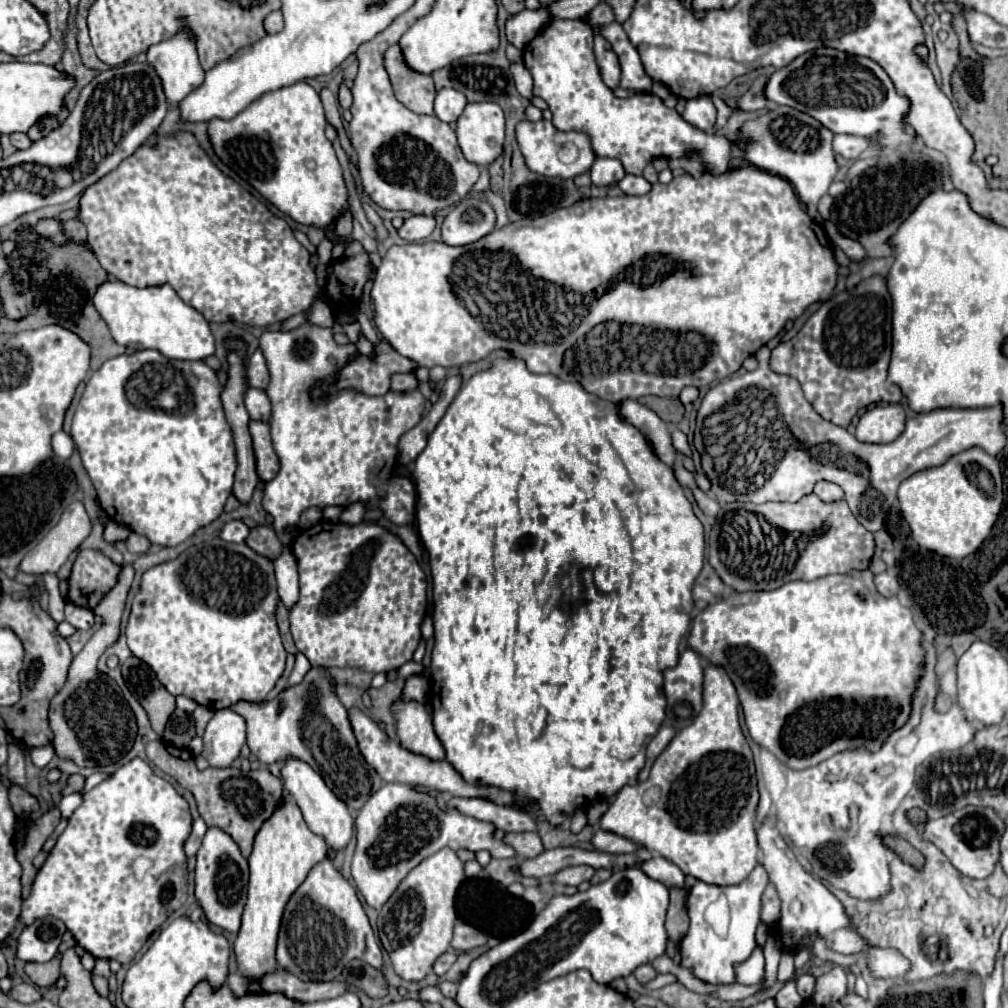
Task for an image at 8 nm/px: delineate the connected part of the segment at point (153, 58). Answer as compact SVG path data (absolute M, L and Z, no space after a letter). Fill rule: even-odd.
M182 30L174 38L152 44L146 50L148 64L152 64L162 78L168 102L176 108L180 98L186 98L200 82L204 82L204 70L198 62L192 36Z

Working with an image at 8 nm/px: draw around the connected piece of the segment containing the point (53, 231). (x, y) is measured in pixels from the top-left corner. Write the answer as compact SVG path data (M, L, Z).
M42 218L42 220L38 220L38 224L32 230L36 234L48 238L56 246L66 246L70 242L70 238L64 230L64 222L60 218Z

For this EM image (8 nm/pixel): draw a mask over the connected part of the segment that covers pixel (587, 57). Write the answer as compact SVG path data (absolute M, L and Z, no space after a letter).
M556 20L540 30L524 48L524 66L534 78L534 96L546 100L552 112L552 124L558 130L586 132L592 140L594 154L620 160L626 174L642 176L652 158L680 158L690 150L700 150L696 158L708 164L706 170L724 174L732 148L740 146L740 140L728 140L726 136L692 128L676 110L666 108L656 94L638 94L632 98L614 96L600 78L592 50L592 28L586 20Z

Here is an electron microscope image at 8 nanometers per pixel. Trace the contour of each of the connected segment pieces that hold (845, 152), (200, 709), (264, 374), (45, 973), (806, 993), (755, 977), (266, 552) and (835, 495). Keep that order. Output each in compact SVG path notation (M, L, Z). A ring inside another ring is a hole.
M834 136L834 150L836 154L848 158L848 160L856 160L862 156L864 150L868 150L874 142L868 138L860 138L860 136Z
M196 706L196 710L194 710L194 714L192 714L192 718L194 718L194 724L196 724L196 730L198 730L198 734L202 736L204 734L204 728L206 728L206 724L208 724L208 720L212 718L212 710L208 710L208 708L204 708L204 706Z
M260 348L248 358L248 386L262 390L268 386L268 366Z
M56 954L50 962L38 964L38 962L28 962L24 966L24 972L36 986L52 986L60 978L60 954Z
M804 972L798 980L796 980L796 986L798 986L798 992L802 998L810 998L812 992L814 992L814 976L810 972Z
M756 948L750 958L736 966L736 980L740 984L758 984L764 976L764 956L762 948Z
M268 526L252 528L248 538L246 538L246 544L252 550L256 550L256 554L268 558L270 562L276 562L278 556L282 554L282 548L284 548L284 544L280 542L280 538L274 532L274 528L268 528Z
M818 482L814 486L814 494L822 500L822 502L840 502L844 498L844 492L840 486L832 484L832 482Z

